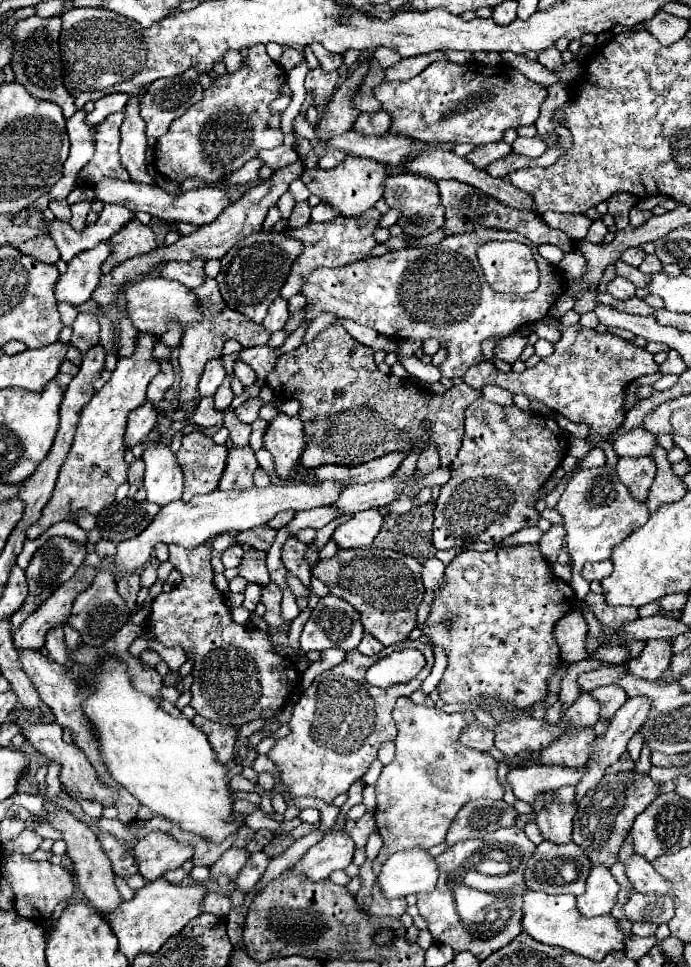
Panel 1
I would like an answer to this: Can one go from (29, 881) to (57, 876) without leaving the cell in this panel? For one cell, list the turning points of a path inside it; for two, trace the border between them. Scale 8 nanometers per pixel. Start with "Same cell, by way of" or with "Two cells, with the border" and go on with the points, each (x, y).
Same cell, by way of (43, 885)

